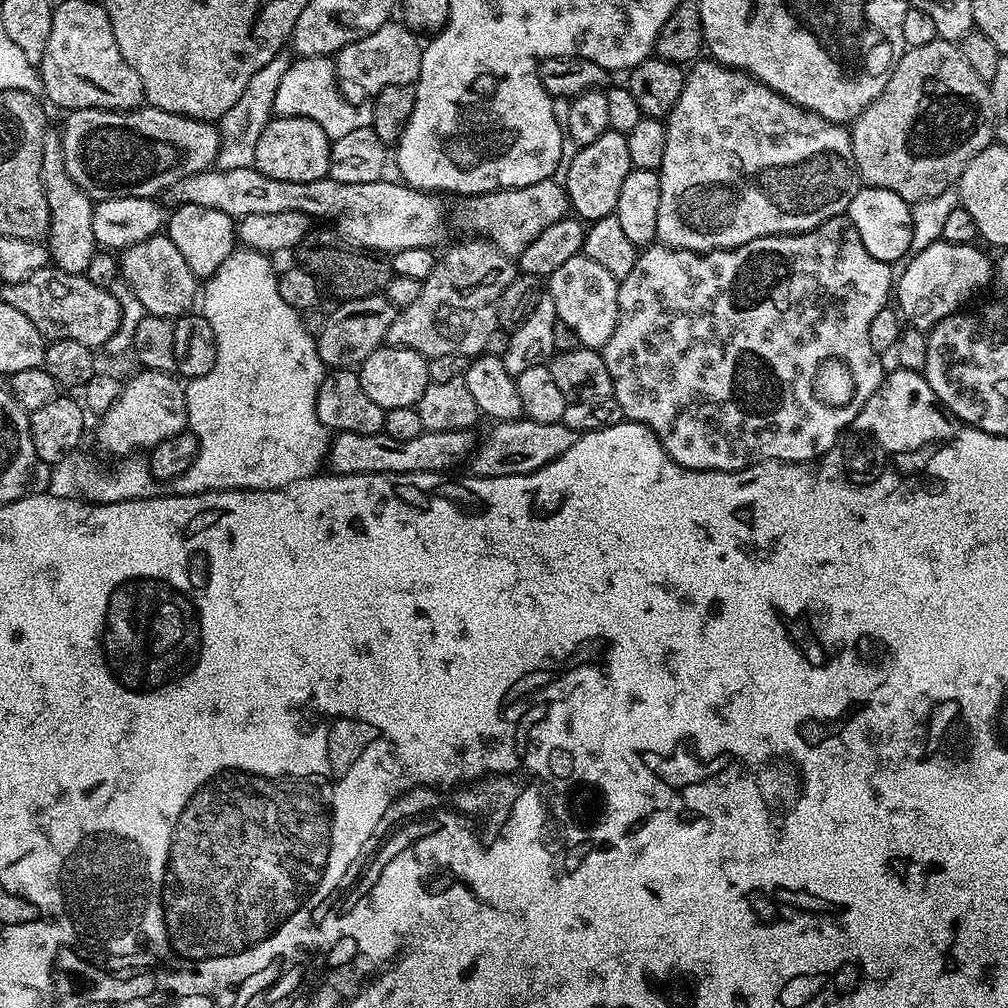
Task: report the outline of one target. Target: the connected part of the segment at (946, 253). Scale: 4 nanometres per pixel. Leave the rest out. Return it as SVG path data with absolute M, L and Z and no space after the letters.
M938 239L930 246L926 246L926 250L915 253L911 258L912 261L904 268L904 273L899 273L898 279L894 284L894 300L898 305L898 311L905 321L911 327L921 330L930 330L938 322L942 322L942 318L952 316L956 312L961 311L965 307L964 304L979 288L987 289L992 279L993 261L988 260L988 256L984 252L976 249L975 243L970 244L951 244L945 240Z

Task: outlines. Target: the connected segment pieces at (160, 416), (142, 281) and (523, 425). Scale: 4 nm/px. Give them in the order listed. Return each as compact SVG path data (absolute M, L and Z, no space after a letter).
M140 370L137 373L137 376L132 381L129 382L128 380L123 385L121 396L98 420L100 425L96 428L96 444L102 451L116 456L112 458L131 457L133 454L139 453L136 452L139 448L145 448L145 450L154 449L162 441L170 439L171 436L177 436L178 433L188 428L185 385L171 372Z
M157 234L123 249L119 257L119 275L123 283L128 283L130 291L136 295L143 311L150 316L179 318L193 311L192 303L198 300L198 277L186 266L178 246L166 234Z
M521 418L519 420L502 420L493 423L491 427L492 429L481 440L479 437L478 443L472 449L470 472L473 476L485 476L486 478L525 476L562 458L562 454L566 454L566 450L570 450L570 446L574 446L574 442L578 439L578 433L570 430L570 426L566 426L563 422L534 422L527 418Z

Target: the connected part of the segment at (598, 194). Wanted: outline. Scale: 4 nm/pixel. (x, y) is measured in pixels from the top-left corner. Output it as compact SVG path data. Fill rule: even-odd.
M610 130L585 148L577 148L573 161L562 176L571 211L585 222L613 215L618 206L618 193L622 191L622 182L626 182L626 174L630 174L632 169L630 146L627 135L623 132Z

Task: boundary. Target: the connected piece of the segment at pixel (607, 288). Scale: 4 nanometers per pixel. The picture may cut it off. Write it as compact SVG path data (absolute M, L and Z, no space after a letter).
M578 255L570 258L570 262L558 266L552 276L547 277L546 292L554 298L554 306L559 323L570 326L574 334L578 334L581 345L585 348L603 349L604 343L614 334L618 326L618 290L620 289L618 281L603 268L598 266L598 262L590 262L590 258L584 255Z

